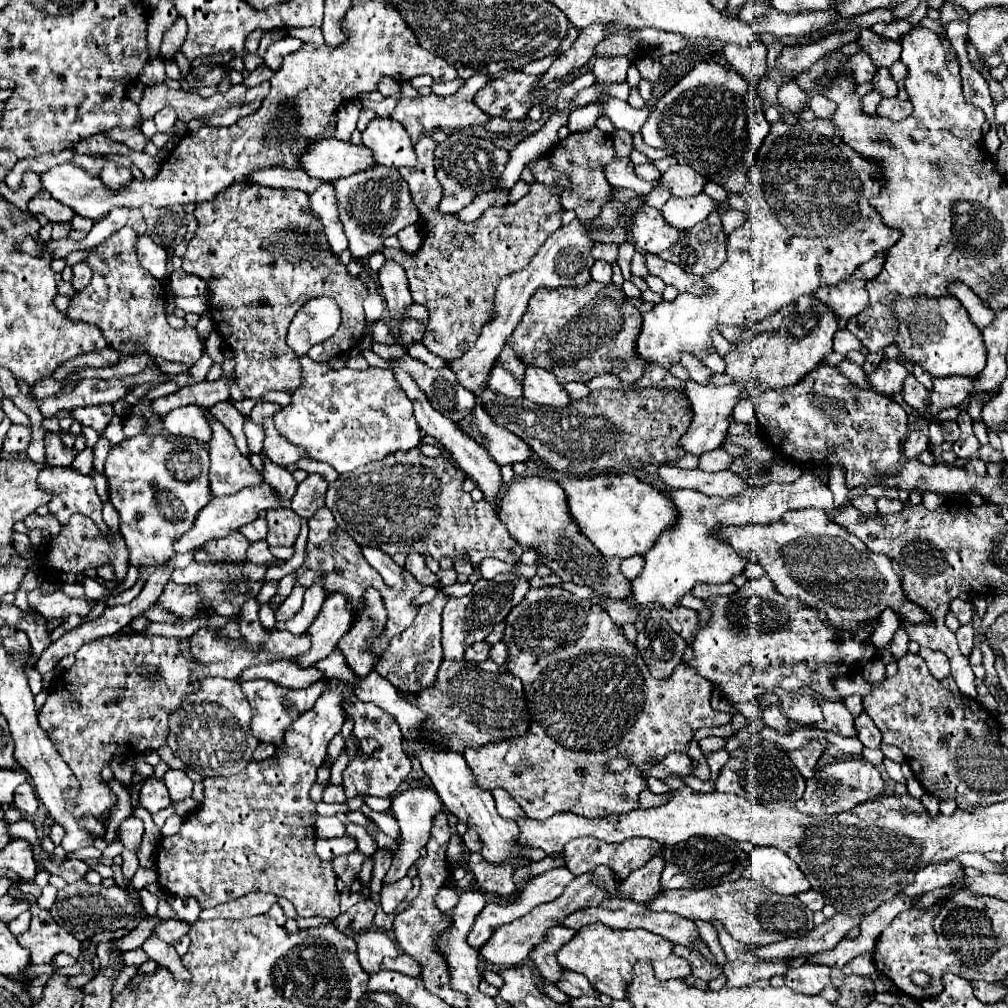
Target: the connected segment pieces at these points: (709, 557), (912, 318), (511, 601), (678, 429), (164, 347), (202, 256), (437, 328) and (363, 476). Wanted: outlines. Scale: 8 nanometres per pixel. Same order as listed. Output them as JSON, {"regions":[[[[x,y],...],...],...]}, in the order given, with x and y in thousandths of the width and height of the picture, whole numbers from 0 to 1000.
{"regions":[[[[797,464],[797,470],[785,480],[761,480],[743,484],[741,490],[733,490],[733,494],[713,494],[713,492],[697,492],[689,486],[666,486],[664,494],[668,494],[674,504],[674,518],[670,524],[658,528],[650,542],[640,552],[638,567],[628,575],[628,593],[632,599],[654,599],[662,605],[674,601],[676,593],[684,589],[691,577],[719,579],[725,577],[731,569],[737,567],[739,560],[725,542],[715,540],[705,524],[715,522],[739,522],[739,520],[763,520],[773,516],[781,506],[795,504],[814,504],[826,506],[826,490],[820,484],[818,476],[811,472],[809,464]]],[[[945,294],[934,296],[890,296],[888,313],[892,331],[888,341],[894,345],[894,355],[912,359],[924,373],[961,373],[967,375],[977,365],[979,347],[973,327],[963,319],[957,304]]],[[[493,569],[487,577],[475,575],[473,581],[469,581],[469,587],[459,593],[447,593],[441,599],[439,605],[439,625],[438,625],[438,641],[439,641],[439,653],[441,655],[455,655],[459,653],[459,647],[463,641],[477,637],[483,633],[487,623],[503,613],[509,601],[517,597],[517,593],[523,589],[525,579],[523,573],[511,571],[511,569]]],[[[485,383],[473,395],[489,419],[519,435],[531,450],[557,468],[563,466],[572,472],[590,464],[614,464],[616,468],[624,468],[638,464],[640,460],[656,460],[680,452],[680,448],[674,446],[674,435],[686,421],[686,399],[676,389],[650,385],[598,385],[586,389],[578,397],[566,397],[559,405],[535,403],[523,395],[499,395],[489,391]]],[[[126,224],[112,230],[104,242],[90,248],[86,260],[92,266],[92,278],[70,298],[66,313],[70,317],[94,321],[102,329],[106,343],[122,353],[152,351],[191,363],[201,353],[203,339],[189,323],[182,323],[180,327],[168,323],[164,315],[164,286],[156,276],[150,276],[142,264],[138,264],[134,236],[134,228]]],[[[229,183],[229,187],[217,190],[209,200],[197,200],[193,206],[195,230],[186,242],[182,254],[182,268],[197,274],[207,286],[207,313],[221,339],[229,345],[233,355],[233,373],[239,389],[245,395],[259,395],[267,387],[293,387],[299,380],[298,354],[285,343],[283,333],[293,310],[313,294],[328,294],[338,306],[338,323],[330,335],[326,335],[326,357],[346,349],[356,341],[364,315],[360,310],[360,298],[364,286],[356,276],[346,274],[344,266],[336,260],[336,254],[328,250],[320,232],[318,218],[309,212],[307,192],[299,188],[281,188],[249,183]]],[[[428,135],[418,137],[412,143],[414,163],[410,167],[396,169],[400,179],[404,179],[404,183],[406,183],[410,202],[414,204],[418,218],[422,222],[422,238],[420,238],[418,246],[414,248],[412,256],[400,258],[400,266],[402,266],[402,272],[406,278],[410,298],[414,302],[424,304],[426,312],[430,312],[430,351],[443,357],[443,355],[455,355],[455,351],[467,347],[479,322],[491,313],[489,298],[491,298],[491,286],[493,286],[495,278],[507,270],[519,268],[527,260],[527,256],[541,242],[541,238],[557,224],[559,204],[553,194],[553,187],[531,181],[527,185],[527,190],[519,198],[515,198],[513,202],[497,204],[497,206],[485,206],[469,222],[461,222],[461,220],[453,218],[451,212],[436,212],[436,208],[432,208],[432,204],[436,202],[436,196],[438,196],[438,185],[432,177],[432,165],[430,165],[432,145],[434,145],[434,141]]],[[[412,444],[386,450],[380,454],[380,458],[370,458],[368,462],[358,462],[348,470],[336,472],[326,480],[322,502],[332,510],[336,524],[342,526],[356,542],[372,542],[386,552],[394,548],[428,550],[432,556],[438,556],[439,552],[465,552],[469,562],[473,562],[479,554],[493,554],[505,560],[515,558],[519,544],[515,544],[515,540],[505,534],[503,524],[499,518],[495,518],[487,500],[480,495],[471,498],[467,490],[457,484],[459,476],[461,470],[449,458],[445,458],[441,450],[424,454],[416,444]]]]}

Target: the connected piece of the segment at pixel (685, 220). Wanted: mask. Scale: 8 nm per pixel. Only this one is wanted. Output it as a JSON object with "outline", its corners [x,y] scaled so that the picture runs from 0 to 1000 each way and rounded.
{"outline":[[[691,192],[688,196],[664,196],[656,206],[658,216],[670,226],[688,226],[697,220],[705,210],[713,208],[713,200],[705,198],[701,192]]]}

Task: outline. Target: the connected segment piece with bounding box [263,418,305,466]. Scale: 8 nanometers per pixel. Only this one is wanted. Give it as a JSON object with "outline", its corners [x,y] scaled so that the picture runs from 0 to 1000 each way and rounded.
{"outline":[[[265,415],[265,419],[261,419],[263,425],[263,437],[261,437],[261,448],[277,462],[285,462],[289,458],[295,458],[301,452],[301,446],[297,446],[295,442],[289,442],[283,435],[279,435],[279,431],[271,425],[271,415]]]}

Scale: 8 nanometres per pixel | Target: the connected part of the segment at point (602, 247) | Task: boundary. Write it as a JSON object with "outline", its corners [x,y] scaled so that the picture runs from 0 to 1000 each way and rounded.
{"outline":[[[590,242],[586,246],[586,254],[590,258],[600,258],[604,262],[610,262],[610,258],[612,258],[612,244],[610,242]]]}

